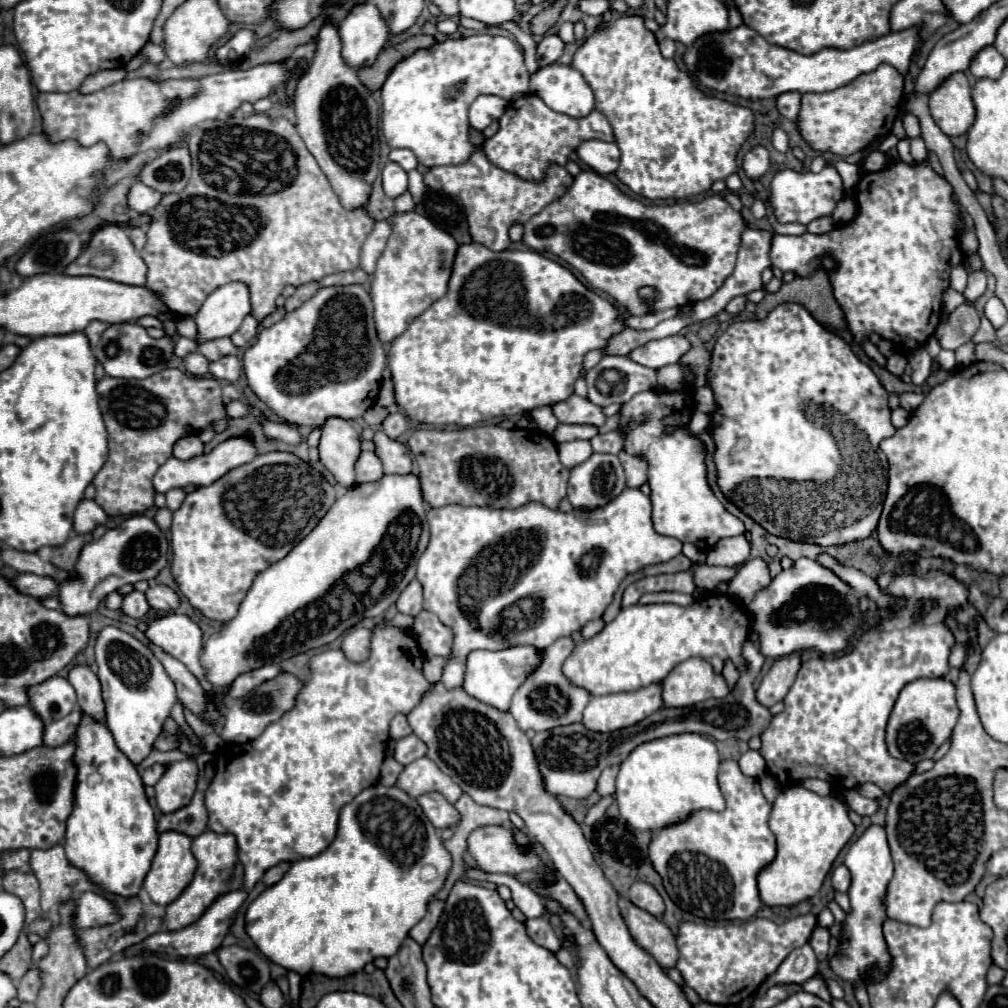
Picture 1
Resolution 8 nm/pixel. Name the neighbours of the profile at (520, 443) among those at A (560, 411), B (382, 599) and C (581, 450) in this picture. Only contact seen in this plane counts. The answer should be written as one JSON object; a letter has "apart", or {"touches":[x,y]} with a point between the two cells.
{"A":"apart","B":{"touches":[421,490]},"C":{"touches":[560,459]}}

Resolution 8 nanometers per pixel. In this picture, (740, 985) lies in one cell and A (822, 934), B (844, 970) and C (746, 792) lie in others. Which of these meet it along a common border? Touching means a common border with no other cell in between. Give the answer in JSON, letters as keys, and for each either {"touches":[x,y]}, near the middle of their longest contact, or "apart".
{"A":{"touches":[811,933]},"B":"apart","C":{"touches":[743,919]}}

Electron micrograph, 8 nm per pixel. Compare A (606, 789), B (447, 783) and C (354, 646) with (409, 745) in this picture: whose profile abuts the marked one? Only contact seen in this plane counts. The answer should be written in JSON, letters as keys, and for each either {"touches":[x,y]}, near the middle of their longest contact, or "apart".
{"A":"apart","B":{"touches":[414,760]},"C":"apart"}

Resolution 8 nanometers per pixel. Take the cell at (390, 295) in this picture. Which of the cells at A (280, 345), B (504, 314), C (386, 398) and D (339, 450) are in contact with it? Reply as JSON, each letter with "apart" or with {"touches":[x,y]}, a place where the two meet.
{"A":{"touches":[373,319]},"B":{"touches":[434,301]},"C":"apart","D":"apart"}

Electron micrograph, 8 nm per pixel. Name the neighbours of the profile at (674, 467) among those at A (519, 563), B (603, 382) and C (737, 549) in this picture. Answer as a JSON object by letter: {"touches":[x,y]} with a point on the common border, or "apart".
{"A":{"touches":[654,527]},"B":{"touches":[637,394]},"C":{"touches":[724,537]}}

